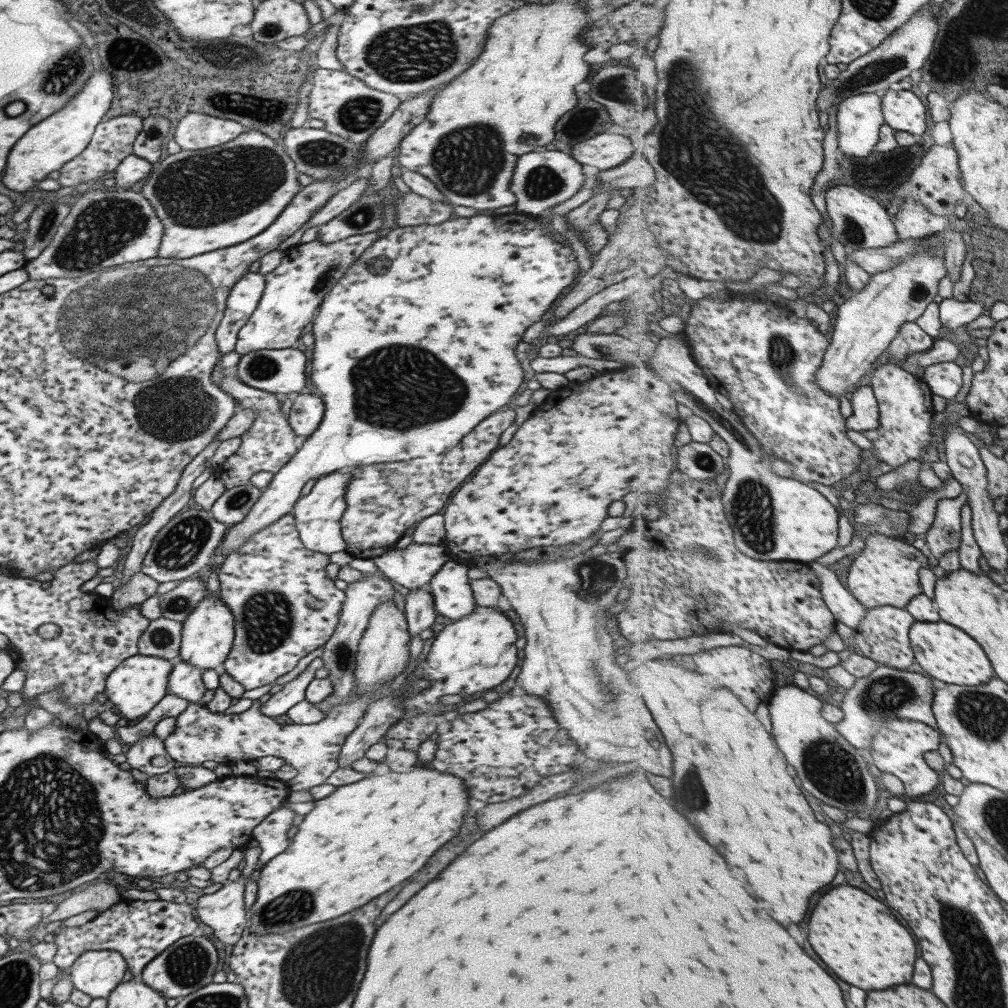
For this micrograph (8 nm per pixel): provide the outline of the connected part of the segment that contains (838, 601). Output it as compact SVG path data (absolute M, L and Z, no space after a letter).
M813 561L810 567L820 576L822 582L823 598L828 607L834 612L838 624L849 626L853 630L859 629L861 621L865 619L868 608L859 602L859 599L839 582L839 576L822 566L821 563Z

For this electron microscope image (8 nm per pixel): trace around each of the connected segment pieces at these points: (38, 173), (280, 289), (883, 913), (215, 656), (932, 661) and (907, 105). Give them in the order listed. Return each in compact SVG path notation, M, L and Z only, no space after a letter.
M97 70L89 76L83 90L65 104L65 108L57 110L53 116L37 122L33 128L23 134L23 138L11 148L5 164L3 184L15 192L27 192L33 184L45 179L47 174L59 171L63 164L77 157L87 146L94 128L113 109L111 104L111 76L103 70Z
M373 231L348 236L331 244L314 239L285 250L276 268L264 275L262 295L247 322L238 330L234 351L244 355L261 349L294 347L297 339L310 327L328 289L341 279L349 266L377 239L377 231Z
M839 886L825 894L809 922L811 944L837 976L863 990L887 990L913 980L917 942L889 906L855 886Z
M214 595L203 597L194 606L192 611L181 622L179 660L203 671L207 668L220 668L227 655L229 655L234 636L233 615L229 612L226 604Z
M943 620L939 622L915 621L910 631L910 639L917 662L929 672L931 677L941 678L947 684L967 684L980 686L988 684L995 676L995 670L974 637Z
M887 90L882 93L886 123L896 131L925 134L929 128L929 108L913 90Z

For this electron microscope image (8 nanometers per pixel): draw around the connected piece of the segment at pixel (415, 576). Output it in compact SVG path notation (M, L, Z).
M410 543L405 548L391 549L373 558L381 574L408 590L418 589L451 558L443 544Z

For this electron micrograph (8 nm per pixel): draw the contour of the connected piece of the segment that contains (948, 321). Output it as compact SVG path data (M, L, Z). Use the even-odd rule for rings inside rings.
M954 299L942 300L940 317L945 329L961 328L983 316L983 304L980 301L960 302Z

